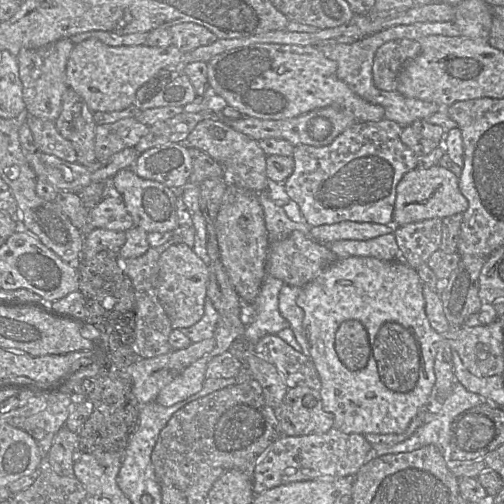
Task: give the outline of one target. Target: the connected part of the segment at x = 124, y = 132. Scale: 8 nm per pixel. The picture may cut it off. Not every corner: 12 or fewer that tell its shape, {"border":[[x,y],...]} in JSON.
{"border":[[135,117],[96,126],[95,155],[104,160],[135,147],[150,126]]}

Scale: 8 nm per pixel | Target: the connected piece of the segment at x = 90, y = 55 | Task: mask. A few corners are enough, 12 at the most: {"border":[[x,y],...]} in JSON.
{"border":[[74,45],[66,80],[94,113],[121,111],[183,52]]}

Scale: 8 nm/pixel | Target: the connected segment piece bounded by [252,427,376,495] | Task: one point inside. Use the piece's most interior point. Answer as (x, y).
(332, 454)

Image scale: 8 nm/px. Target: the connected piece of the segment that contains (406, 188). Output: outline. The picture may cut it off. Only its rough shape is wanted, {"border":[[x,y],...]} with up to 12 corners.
{"border":[[435,165],[396,187],[393,225],[464,213],[459,178]]}

